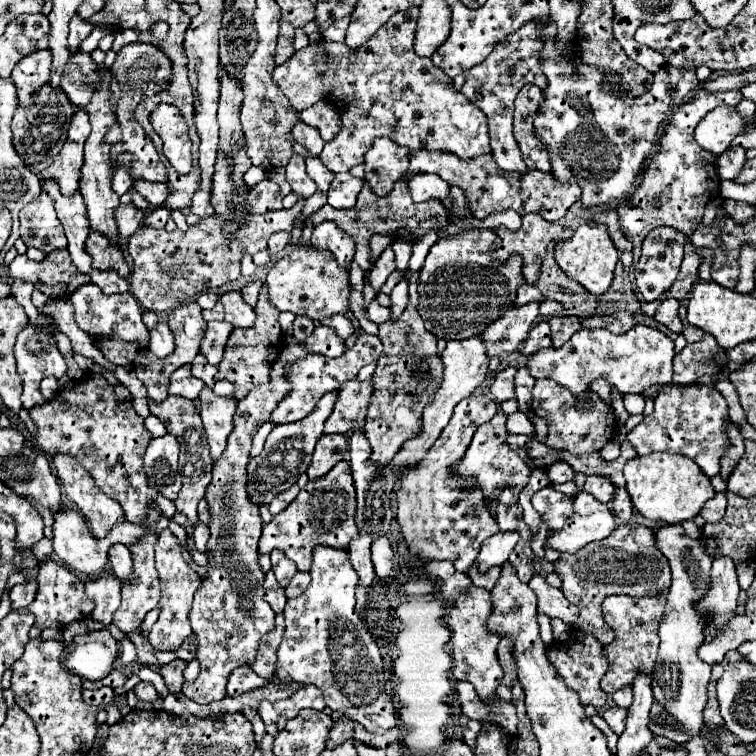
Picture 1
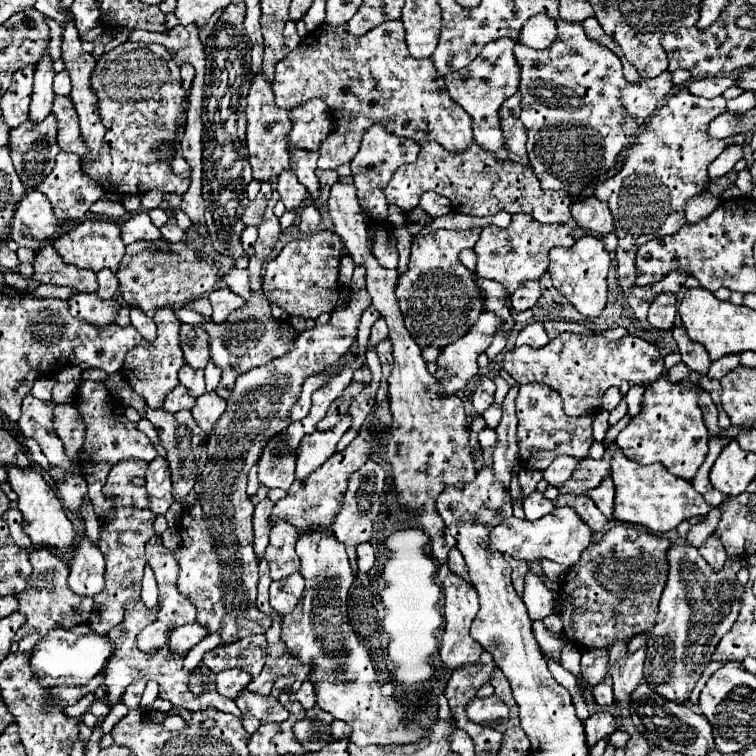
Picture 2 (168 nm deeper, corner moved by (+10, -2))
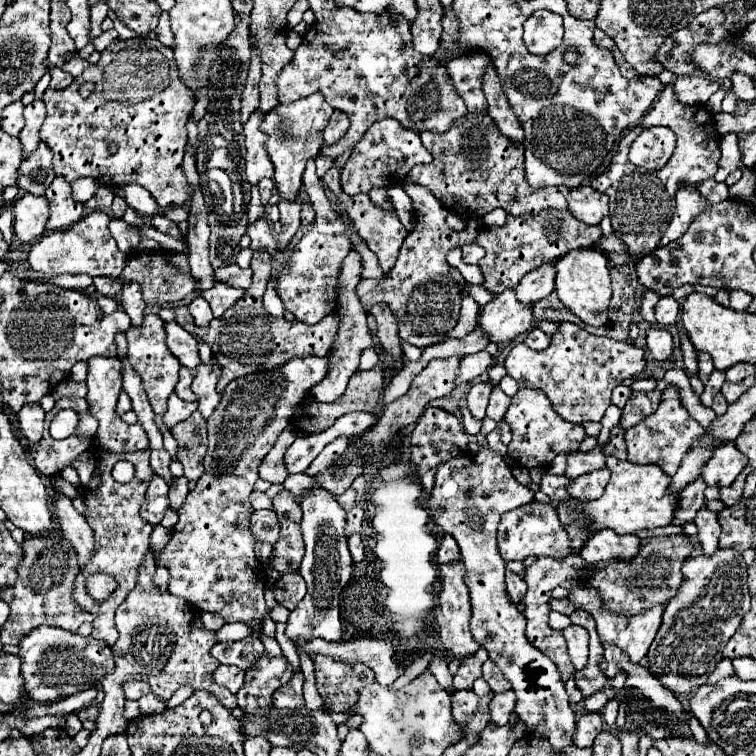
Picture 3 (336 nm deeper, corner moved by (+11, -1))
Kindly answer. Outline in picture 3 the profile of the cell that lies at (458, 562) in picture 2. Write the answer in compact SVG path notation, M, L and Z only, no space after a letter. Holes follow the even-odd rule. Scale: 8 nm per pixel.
M443 535L443 541L441 541L441 547L437 551L437 561L439 563L451 563L451 561L457 561L461 555L459 555L459 547L457 543L449 537L449 535Z

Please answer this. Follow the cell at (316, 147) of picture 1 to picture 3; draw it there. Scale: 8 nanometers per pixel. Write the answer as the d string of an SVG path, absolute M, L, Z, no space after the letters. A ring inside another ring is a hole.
M313 159L307 163L307 169L303 173L303 187L305 187L305 193L309 195L313 209L315 209L315 223L301 237L289 263L283 267L283 271L277 279L277 291L279 291L279 297L285 305L285 309L289 313L293 313L297 321L315 325L325 315L329 315L337 309L339 269L353 245L351 245L351 229L343 223L341 215L331 207L331 201L323 191L321 179L315 173Z

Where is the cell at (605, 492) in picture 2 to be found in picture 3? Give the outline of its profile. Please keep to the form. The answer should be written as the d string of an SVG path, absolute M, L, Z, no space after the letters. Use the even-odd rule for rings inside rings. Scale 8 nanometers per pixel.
M599 469L599 471L593 471L593 473L585 473L577 479L573 479L569 485L567 485L567 491L571 497L577 497L581 501L591 501L591 499L599 499L603 495L603 489L609 481L609 469Z

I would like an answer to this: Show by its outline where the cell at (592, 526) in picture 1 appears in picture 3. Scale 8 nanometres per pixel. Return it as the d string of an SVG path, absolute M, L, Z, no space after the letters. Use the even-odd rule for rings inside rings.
M531 501L525 507L513 509L501 517L499 531L497 531L497 547L505 561L523 561L525 557L553 557L553 559L565 559L569 555L569 537L565 535L565 529L561 527L557 513L553 505Z

